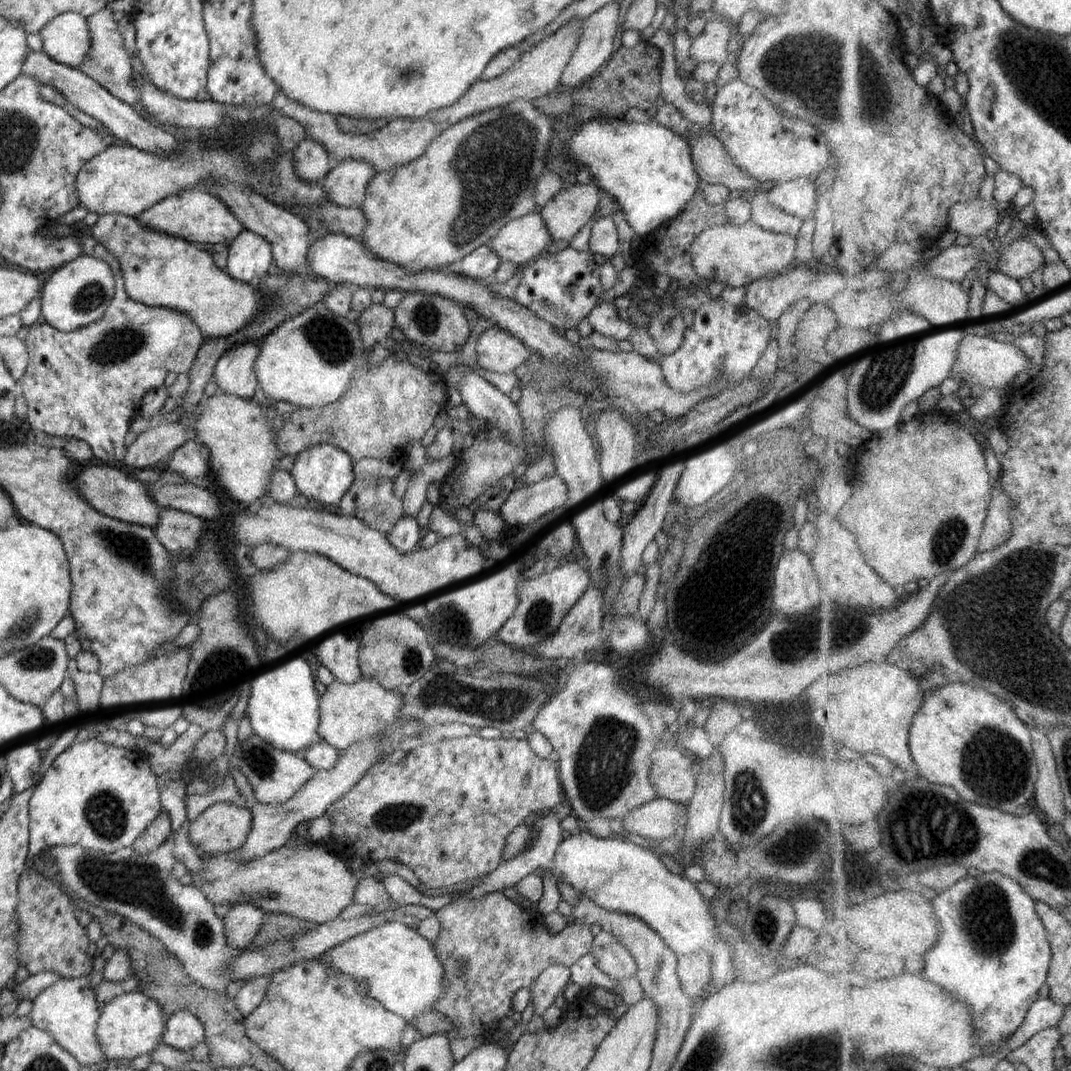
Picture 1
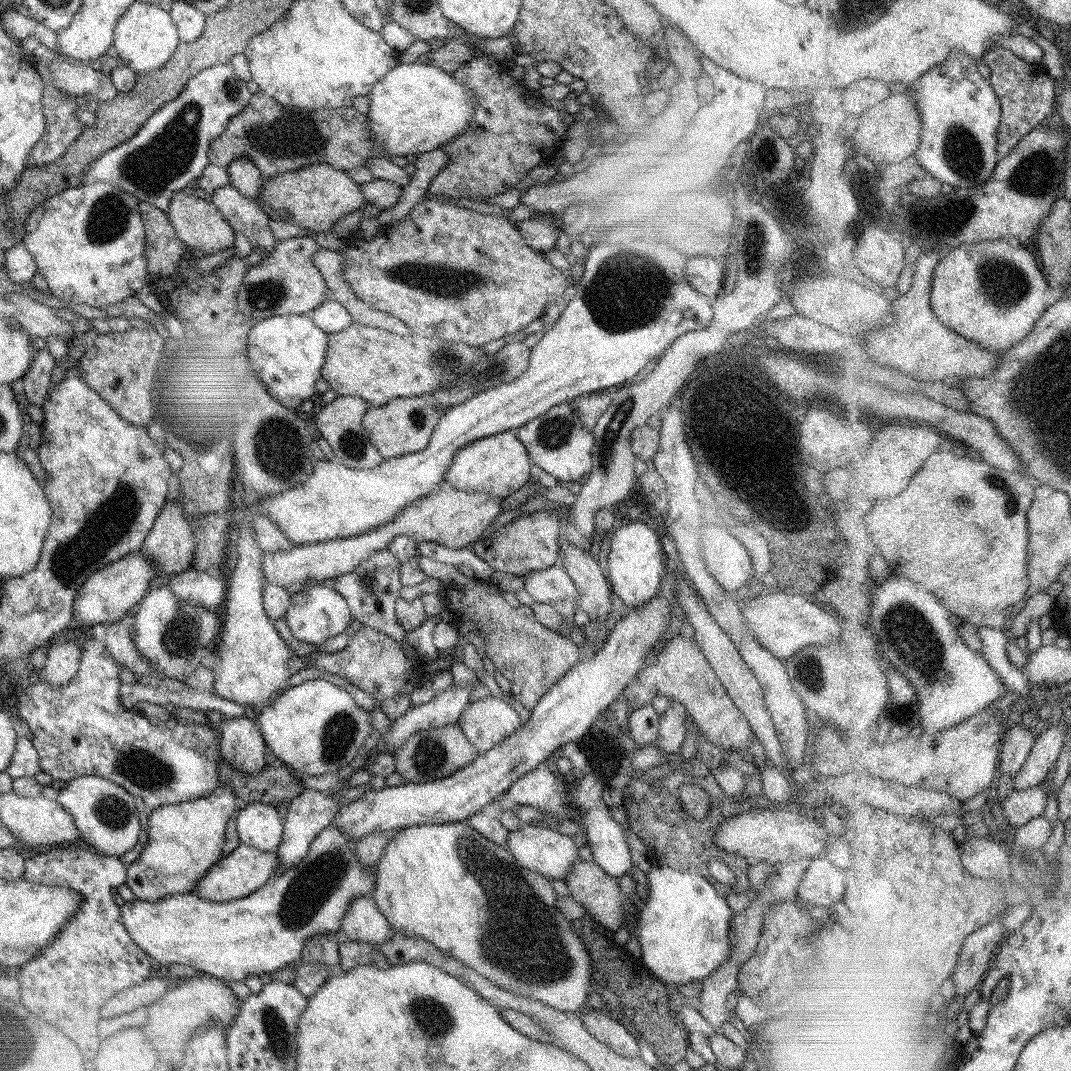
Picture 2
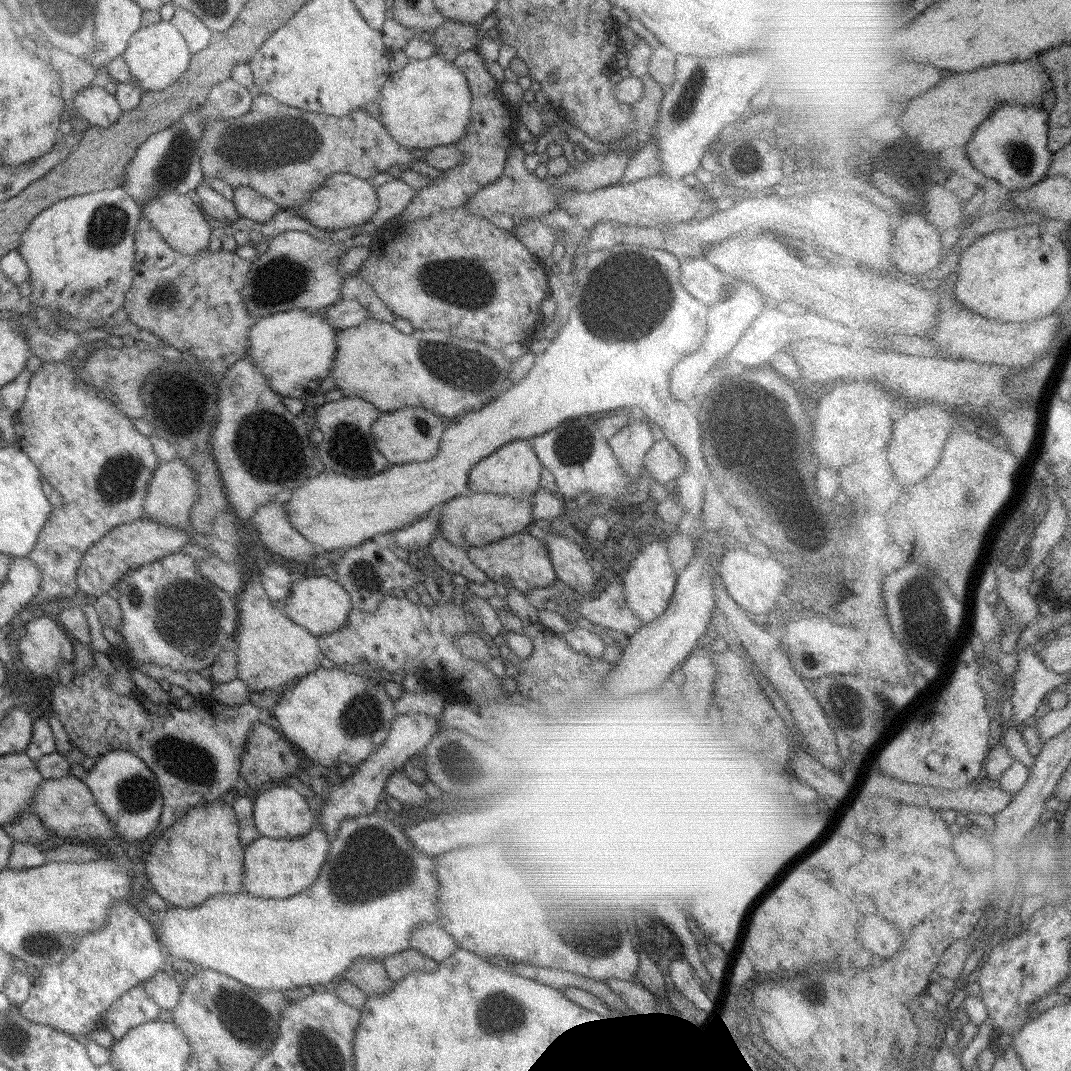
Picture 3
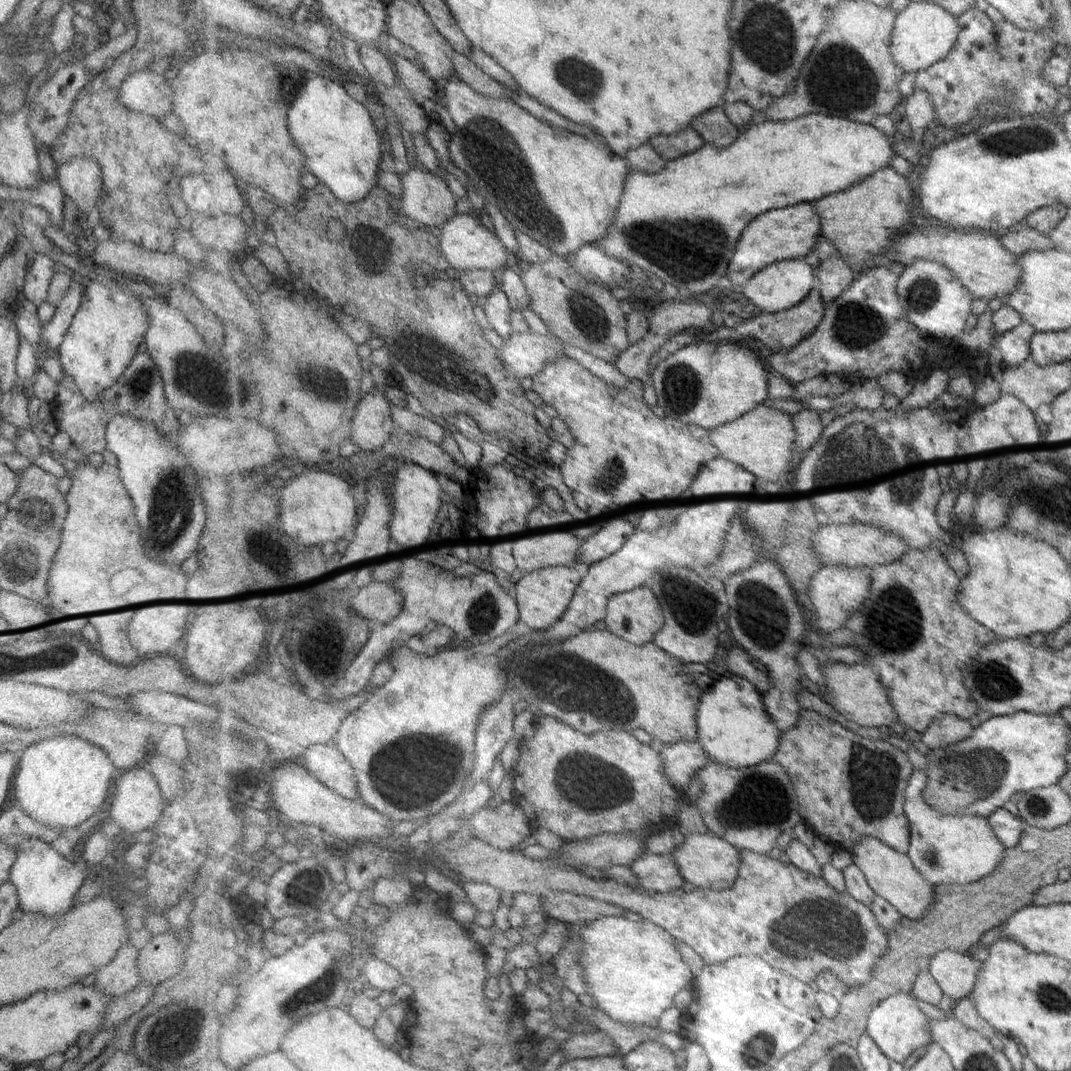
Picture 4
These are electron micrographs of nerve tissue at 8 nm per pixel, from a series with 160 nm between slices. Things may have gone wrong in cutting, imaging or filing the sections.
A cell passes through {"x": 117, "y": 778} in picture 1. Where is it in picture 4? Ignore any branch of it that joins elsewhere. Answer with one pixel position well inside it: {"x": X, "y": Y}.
{"x": 948, "y": 849}

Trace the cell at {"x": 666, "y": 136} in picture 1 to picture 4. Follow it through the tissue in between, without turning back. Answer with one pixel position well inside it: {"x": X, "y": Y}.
{"x": 340, "y": 141}

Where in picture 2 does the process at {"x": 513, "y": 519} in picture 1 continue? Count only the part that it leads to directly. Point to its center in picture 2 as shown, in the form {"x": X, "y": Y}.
{"x": 552, "y": 584}

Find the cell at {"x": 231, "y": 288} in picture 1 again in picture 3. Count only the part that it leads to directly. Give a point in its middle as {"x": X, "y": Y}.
{"x": 200, "y": 854}

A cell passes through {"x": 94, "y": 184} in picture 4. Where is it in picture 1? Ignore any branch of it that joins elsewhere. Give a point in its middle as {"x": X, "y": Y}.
{"x": 979, "y": 217}

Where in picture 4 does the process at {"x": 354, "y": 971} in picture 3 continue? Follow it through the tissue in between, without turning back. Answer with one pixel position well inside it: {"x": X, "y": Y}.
{"x": 713, "y": 126}

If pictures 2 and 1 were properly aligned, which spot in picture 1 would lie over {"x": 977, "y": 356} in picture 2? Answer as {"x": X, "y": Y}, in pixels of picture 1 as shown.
{"x": 946, "y": 690}

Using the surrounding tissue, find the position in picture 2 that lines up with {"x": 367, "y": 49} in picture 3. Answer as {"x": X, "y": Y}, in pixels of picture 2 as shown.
{"x": 372, "y": 50}

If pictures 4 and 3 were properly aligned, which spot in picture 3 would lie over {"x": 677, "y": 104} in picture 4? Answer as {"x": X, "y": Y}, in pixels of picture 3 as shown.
{"x": 416, "y": 1010}

